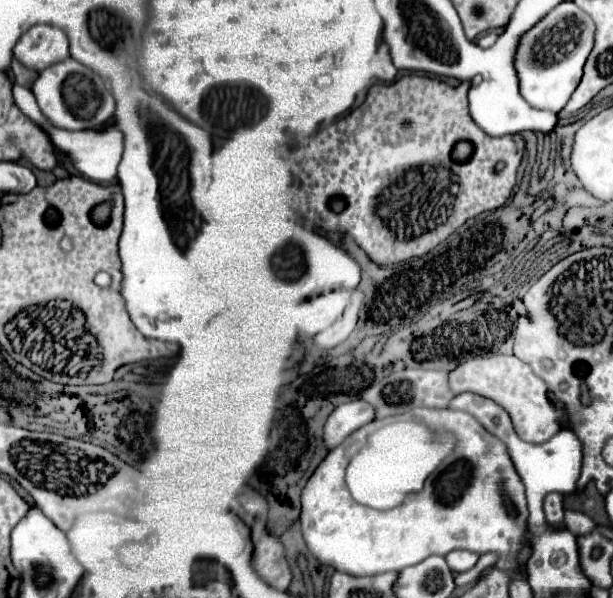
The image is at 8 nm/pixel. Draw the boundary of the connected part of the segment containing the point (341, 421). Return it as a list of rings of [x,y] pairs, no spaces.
[[[362,399],[338,405],[330,413],[330,417],[326,419],[326,425],[324,425],[324,447],[334,449],[350,433],[364,427],[372,419],[374,419],[374,409],[372,409],[372,405],[368,405]]]

